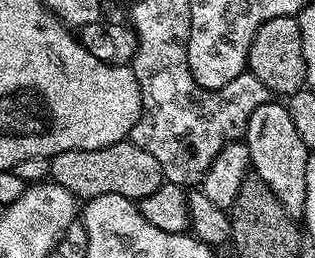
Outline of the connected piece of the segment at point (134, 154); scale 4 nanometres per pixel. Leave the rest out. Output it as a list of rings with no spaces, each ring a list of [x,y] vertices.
[[[131,140],[116,142],[107,148],[59,152],[49,159],[49,178],[67,188],[67,192],[71,192],[77,200],[112,194],[140,200],[151,196],[151,192],[155,192],[155,188],[159,188],[165,181],[159,160],[155,160],[155,156],[150,156],[148,152],[143,152],[143,148],[139,148]]]

